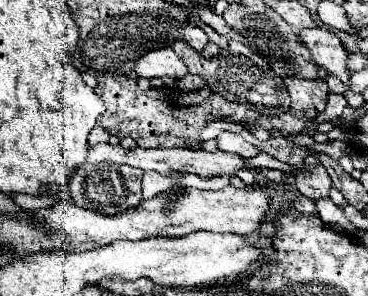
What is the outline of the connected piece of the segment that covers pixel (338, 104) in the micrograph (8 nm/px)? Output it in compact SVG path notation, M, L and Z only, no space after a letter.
M329 94L329 102L327 102L325 112L320 113L315 120L306 122L306 125L312 125L312 131L315 133L317 132L317 126L322 122L325 122L325 120L333 120L333 118L341 116L345 106L347 106L347 100L345 100L343 94Z

